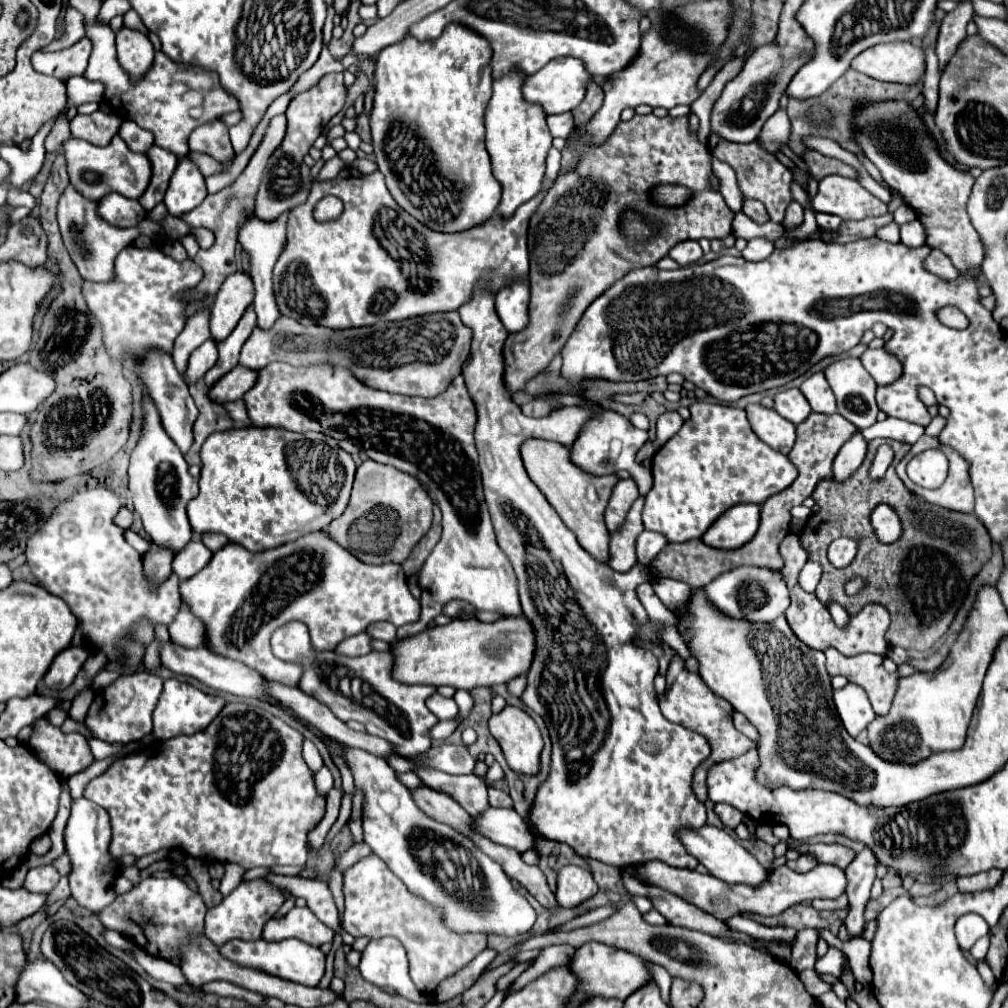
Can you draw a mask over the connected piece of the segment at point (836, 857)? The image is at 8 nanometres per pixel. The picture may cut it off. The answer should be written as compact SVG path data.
M802 843L794 847L798 853L813 854L819 863L833 864L845 870L854 859L854 851L840 847L838 844L814 844Z

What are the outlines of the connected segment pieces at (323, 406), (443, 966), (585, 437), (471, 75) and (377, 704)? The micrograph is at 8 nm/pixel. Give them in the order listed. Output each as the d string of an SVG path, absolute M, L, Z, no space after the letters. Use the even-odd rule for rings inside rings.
M270 363L260 371L260 379L242 399L252 425L284 427L298 433L324 431L338 441L350 441L372 461L414 475L442 509L442 539L426 559L418 577L422 589L420 621L400 627L398 639L424 631L452 599L464 599L478 611L520 615L516 575L496 543L482 493L478 453L474 447L476 407L462 375L452 381L444 395L424 399L370 389L364 383L360 385L344 367L292 367L288 363Z
M376 855L360 859L344 873L344 897L346 911L342 917L342 929L352 937L396 937L408 955L410 979L422 995L432 995L444 979L464 969L486 947L484 933L462 935L454 933L452 929L448 931L442 919L442 911L410 893L406 885Z
M588 403L582 407L596 411L596 417L592 417L592 421L588 421L582 427L580 437L572 445L572 463L576 463L580 469L584 469L592 475L612 475L618 471L628 471L630 477L636 479L638 491L642 495L646 495L652 489L652 475L650 475L650 471L642 469L642 465L634 463L634 457L636 457L636 451L648 441L648 433L634 429L632 423L624 415L618 415L616 411L604 409L594 403Z
M452 23L438 39L428 43L404 37L400 43L382 49L376 61L376 101L370 115L370 127L378 171L382 171L386 177L386 185L394 201L422 225L434 231L460 233L470 227L478 227L494 215L500 203L502 187L492 175L490 155L484 147L484 111L492 95L492 75L488 65L490 57L492 51L484 37ZM394 123L406 125L414 137L432 151L432 165L436 173L446 177L458 193L456 217L444 221L428 219L400 189L398 179L392 175L384 155L384 139Z
M290 621L278 627L272 635L274 657L300 663L302 677L298 687L302 693L318 699L342 721L358 721L366 725L370 735L376 735L394 745L394 753L404 759L416 759L430 749L430 729L438 723L438 717L426 707L426 699L436 693L436 687L424 685L404 685L392 677L394 655L390 651L370 651L360 657L344 657L336 651L316 651L310 641L308 627L300 621ZM358 677L362 681L364 703L356 701L348 691L344 691L344 679Z

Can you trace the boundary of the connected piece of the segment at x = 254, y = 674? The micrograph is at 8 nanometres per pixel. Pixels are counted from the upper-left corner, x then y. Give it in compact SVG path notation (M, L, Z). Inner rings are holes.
M168 641L168 643L160 645L160 663L178 675L194 677L200 683L204 683L216 691L224 691L224 693L232 693L232 695L240 695L240 697L250 697L250 699L260 699L260 701L268 695L264 691L264 679L258 671L246 667L240 661L220 657L220 655L206 651L206 649L184 649L184 647Z

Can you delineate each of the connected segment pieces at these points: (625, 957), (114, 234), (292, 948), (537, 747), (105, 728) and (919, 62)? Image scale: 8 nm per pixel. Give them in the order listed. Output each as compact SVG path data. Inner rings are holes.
M590 941L590 943L582 945L580 949L576 949L570 967L576 973L576 977L580 979L578 991L572 997L570 1007L576 1007L584 997L590 997L590 995L618 997L618 999L624 1001L634 991L638 991L640 987L644 987L646 983L652 981L652 975L650 975L648 967L646 967L646 961L640 955L630 953L626 949L606 945L606 943L598 943L598 941Z
M68 183L68 187L64 189L60 201L58 201L58 227L64 239L64 245L74 261L74 265L78 267L80 275L86 281L92 283L108 283L114 279L114 259L116 255L126 247L132 245L136 237L140 235L148 235L152 239L156 239L156 223L152 219L144 219L142 223L138 223L136 227L130 229L118 229L112 227L110 223L106 223L100 215L98 215L98 203L84 199L72 183Z
M236 939L236 941L222 945L220 953L224 957L240 963L242 967L254 967L254 969L266 971L270 975L276 975L276 977L282 977L282 979L288 979L294 983L310 985L310 987L318 985L318 981L324 975L324 963L326 963L326 957L318 947L308 945L300 939L282 939L276 943L268 943L264 939L260 939L260 941L238 941Z
M506 705L490 717L490 733L500 743L508 765L526 775L534 775L540 767L542 735L534 719L520 707Z
M138 671L134 675L120 675L114 683L96 691L96 697L86 715L86 727L94 739L106 743L126 745L130 741L140 741L152 731L152 711L158 703L162 691L162 679L158 675Z
M894 41L894 43L882 43L876 47L870 47L868 51L862 51L854 61L852 69L874 77L878 81L888 81L888 83L904 83L904 85L916 85L918 79L926 71L926 61L924 61L924 51L920 47L914 47L910 41Z

